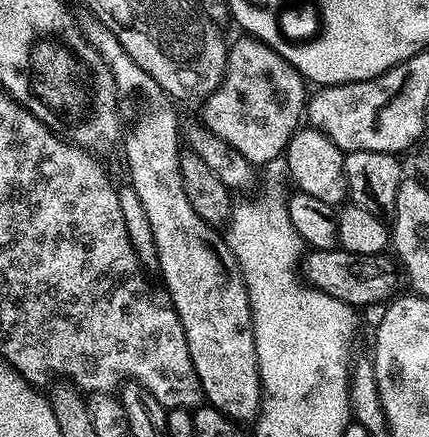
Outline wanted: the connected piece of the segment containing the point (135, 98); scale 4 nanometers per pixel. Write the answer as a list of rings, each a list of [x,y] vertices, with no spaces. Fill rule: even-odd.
[[[90,21],[85,24],[84,30],[95,49],[105,57],[107,65],[112,69],[114,80],[118,86],[121,106],[124,108],[125,118],[128,120],[128,130],[124,135],[124,147],[126,143],[126,167],[130,170],[130,183],[134,186],[134,195],[138,198],[138,203],[142,206],[142,211],[146,214],[146,223],[150,226],[150,235],[154,238],[154,251],[158,254],[158,267],[162,270],[162,279],[164,290],[170,296],[170,303],[176,309],[176,313],[180,317],[180,325],[184,325],[184,337],[188,341],[188,353],[192,353],[192,365],[196,365],[196,377],[200,377],[200,385],[202,386],[202,394],[205,402],[211,407],[215,407],[217,411],[223,411],[229,419],[235,421],[246,421],[242,419],[257,420],[258,413],[262,409],[262,381],[258,372],[258,361],[256,359],[256,341],[254,340],[254,321],[250,312],[250,297],[246,282],[242,276],[240,265],[236,261],[236,257],[232,253],[230,244],[215,228],[209,227],[204,221],[200,221],[200,217],[196,214],[196,209],[192,209],[192,204],[188,201],[188,193],[184,193],[184,181],[180,177],[180,157],[182,151],[178,147],[178,139],[180,143],[180,131],[178,135],[178,115],[174,112],[176,107],[175,100],[167,95],[164,89],[160,89],[160,85],[156,85],[156,81],[152,81],[152,77],[144,69],[136,63],[126,50],[120,45],[120,41],[114,36],[114,32],[109,31],[104,24],[97,21]]]

